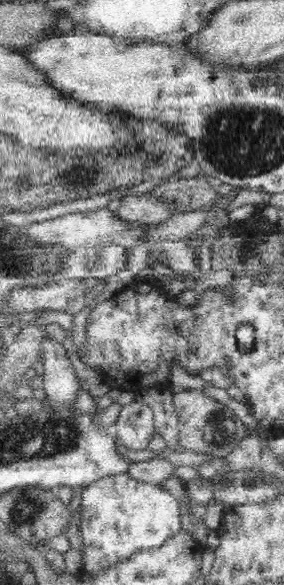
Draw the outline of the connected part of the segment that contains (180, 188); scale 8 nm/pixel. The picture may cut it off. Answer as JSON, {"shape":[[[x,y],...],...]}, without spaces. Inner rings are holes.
{"shape":[[[173,178],[171,182],[160,182],[150,192],[160,196],[166,202],[176,206],[176,213],[193,212],[207,204],[213,204],[215,200],[221,198],[214,187],[205,178]]]}

